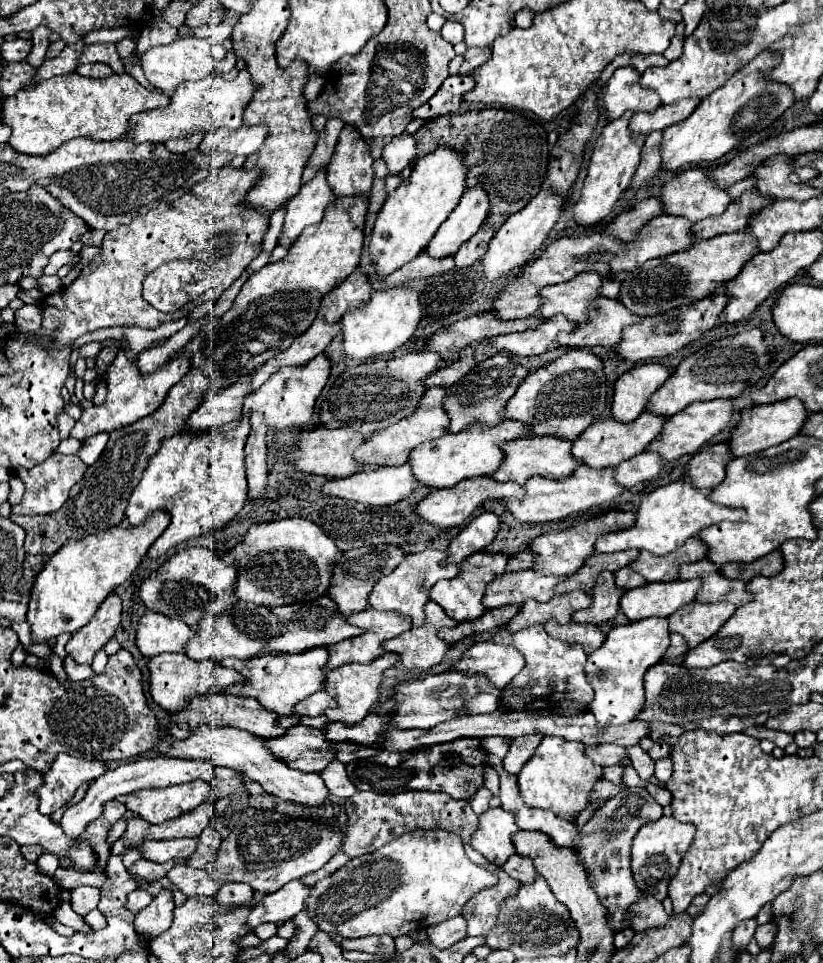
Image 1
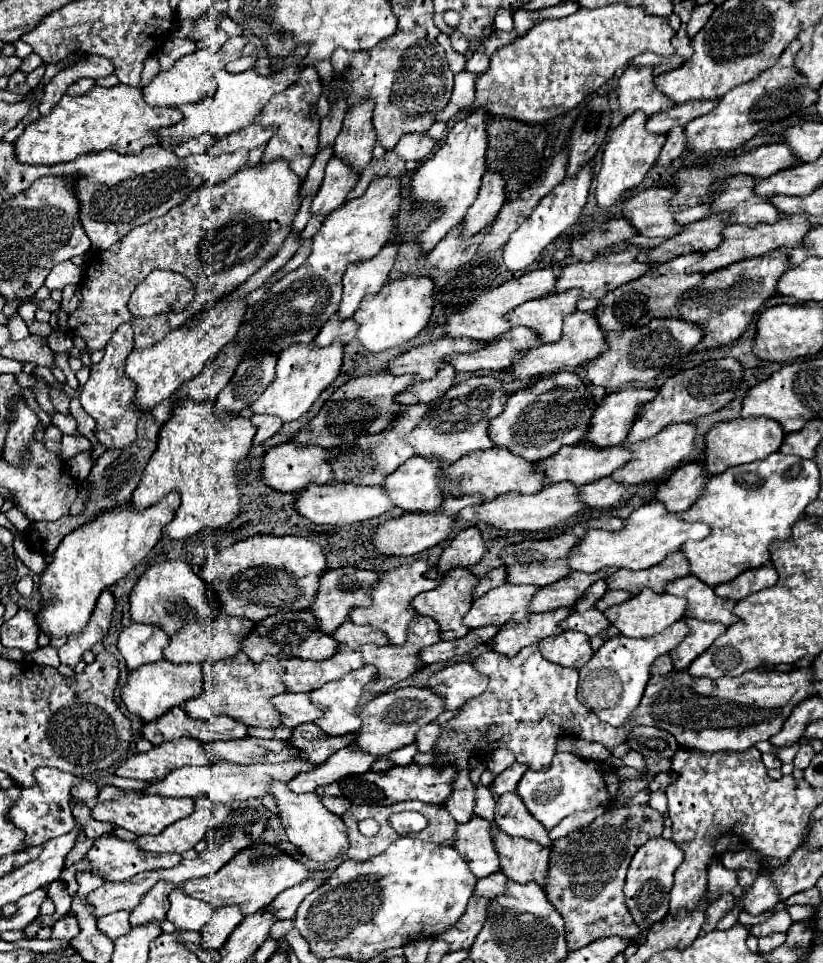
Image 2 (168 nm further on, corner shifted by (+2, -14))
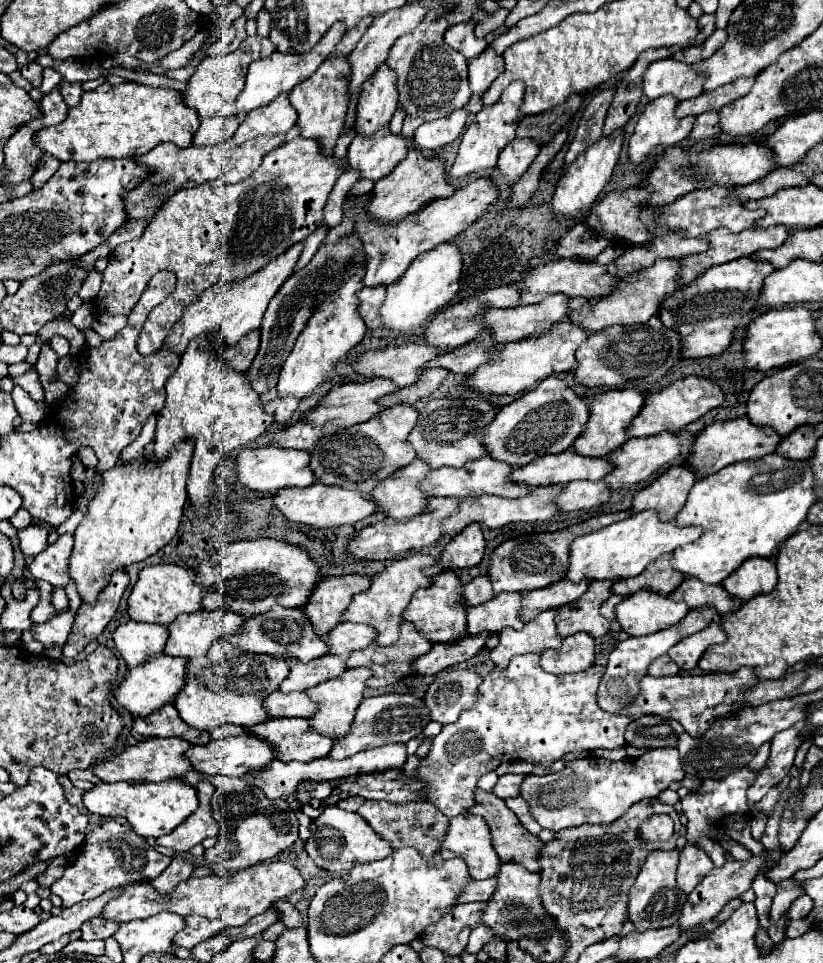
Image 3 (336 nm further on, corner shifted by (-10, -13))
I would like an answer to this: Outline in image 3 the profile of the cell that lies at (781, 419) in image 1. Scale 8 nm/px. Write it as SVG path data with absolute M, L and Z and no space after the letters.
M738 417L738 419L730 419L730 421L722 421L722 423L712 423L706 425L700 433L700 437L696 437L692 449L690 449L690 457L688 457L688 467L696 473L696 477L708 477L716 471L720 471L726 465L732 465L736 461L744 461L744 459L760 459L768 453L772 453L778 447L780 437L776 433L766 433L766 427L758 427L752 425L750 419L746 417Z

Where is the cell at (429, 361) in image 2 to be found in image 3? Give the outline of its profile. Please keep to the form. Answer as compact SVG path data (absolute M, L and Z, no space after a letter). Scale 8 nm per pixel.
M418 343L366 351L354 363L354 371L366 379L382 377L390 379L398 387L408 387L420 379L420 373L436 353L444 353L444 349Z

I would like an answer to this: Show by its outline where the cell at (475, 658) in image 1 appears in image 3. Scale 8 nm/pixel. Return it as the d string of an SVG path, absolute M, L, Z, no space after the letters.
M444 671L440 675L436 675L436 679L430 683L428 687L428 695L424 695L426 707L430 709L430 719L438 721L442 725L446 723L454 723L462 711L470 709L476 701L476 693L478 693L478 685L480 685L480 675L472 673L472 671Z

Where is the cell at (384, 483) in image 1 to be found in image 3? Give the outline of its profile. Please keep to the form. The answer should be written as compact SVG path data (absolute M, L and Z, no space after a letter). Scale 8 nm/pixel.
M312 483L310 487L288 487L274 493L274 505L276 509L290 521L312 525L312 527L340 527L340 525L352 525L356 521L362 521L378 511L376 503L370 499L364 499L358 491L342 489L336 485L322 485Z

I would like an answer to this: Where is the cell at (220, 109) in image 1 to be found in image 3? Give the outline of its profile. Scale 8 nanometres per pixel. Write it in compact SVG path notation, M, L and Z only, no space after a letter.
M334 23L332 29L328 29L328 33L324 35L324 39L320 39L320 43L316 47L312 47L310 51L306 53L300 53L300 55L294 55L294 53L272 53L270 57L266 59L260 59L260 61L254 61L250 67L248 67L248 75L246 75L246 87L244 91L240 93L238 101L236 101L236 107L238 107L238 117L244 117L248 115L250 111L254 111L256 107L260 105L268 105L272 99L276 99L280 93L288 93L292 91L298 83L302 83L304 79L308 79L318 67L320 63L324 63L328 59L328 55L334 51L334 47L340 43L340 39L344 37L344 23Z

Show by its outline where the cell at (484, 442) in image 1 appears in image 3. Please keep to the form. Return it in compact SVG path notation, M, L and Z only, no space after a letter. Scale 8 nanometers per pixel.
M414 459L408 467L396 471L388 477L376 491L370 491L370 499L380 503L380 511L396 521L410 519L420 515L426 509L426 495L418 489L418 483L428 473L428 465L420 459Z

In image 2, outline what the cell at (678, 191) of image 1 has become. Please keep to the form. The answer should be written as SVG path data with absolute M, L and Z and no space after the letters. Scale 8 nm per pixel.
M648 188L624 202L624 216L638 228L640 234L650 238L672 238L684 230L676 222L676 208L670 206L674 188Z

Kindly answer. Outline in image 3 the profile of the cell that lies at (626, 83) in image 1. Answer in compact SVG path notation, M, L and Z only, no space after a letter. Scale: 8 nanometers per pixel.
M674 59L654 61L644 73L644 95L656 99L660 95L674 95L680 101L694 99L702 93L704 75L696 75L692 65Z

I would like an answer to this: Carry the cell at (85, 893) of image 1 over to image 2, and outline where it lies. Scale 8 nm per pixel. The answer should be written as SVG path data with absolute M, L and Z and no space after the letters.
M66 914L52 926L52 938L56 940L72 940L80 934L80 924L76 920L76 914Z

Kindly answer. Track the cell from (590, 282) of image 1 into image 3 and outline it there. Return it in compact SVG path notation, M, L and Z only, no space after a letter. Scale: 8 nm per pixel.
M548 295L544 301L534 305L518 305L508 309L484 311L484 323L494 333L496 343L518 341L548 331L554 323L568 317L568 297Z

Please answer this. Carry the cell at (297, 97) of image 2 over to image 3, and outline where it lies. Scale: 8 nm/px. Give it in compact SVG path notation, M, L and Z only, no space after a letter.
M328 57L318 71L290 91L290 103L298 111L298 127L302 137L312 137L322 143L324 153L332 153L338 137L344 131L348 111L348 57Z

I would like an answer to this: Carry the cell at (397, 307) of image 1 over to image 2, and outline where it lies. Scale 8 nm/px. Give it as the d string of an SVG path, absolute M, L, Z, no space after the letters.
M408 276L402 280L394 280L384 284L384 288L376 296L366 296L362 300L360 310L354 314L358 322L356 338L366 352L380 354L388 348L400 346L414 336L418 336L432 314L432 280L424 276Z

